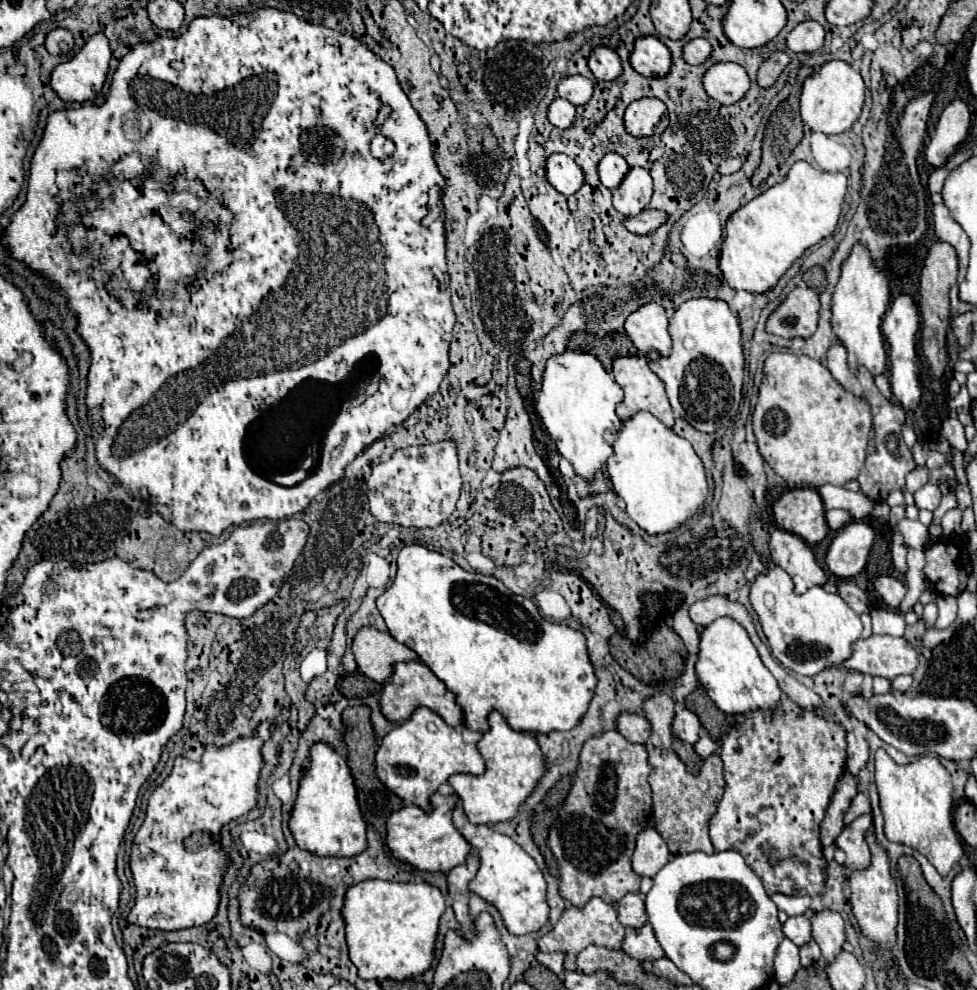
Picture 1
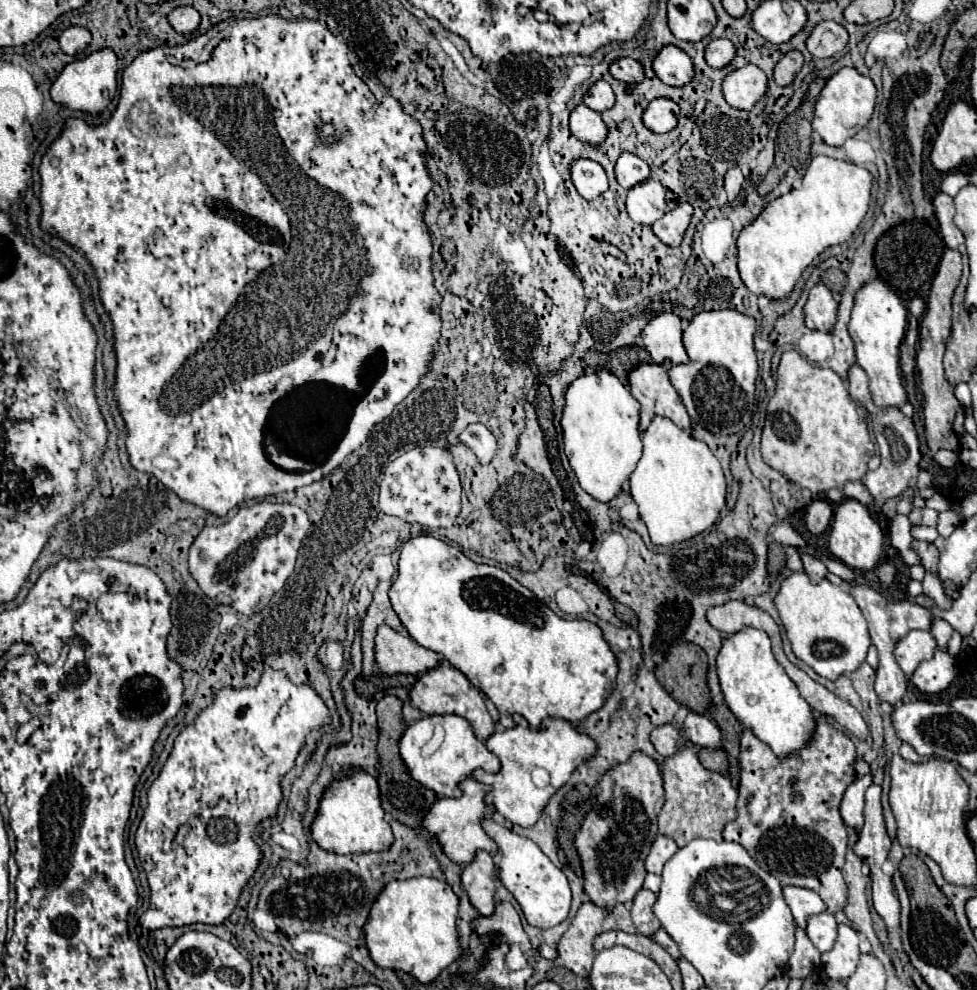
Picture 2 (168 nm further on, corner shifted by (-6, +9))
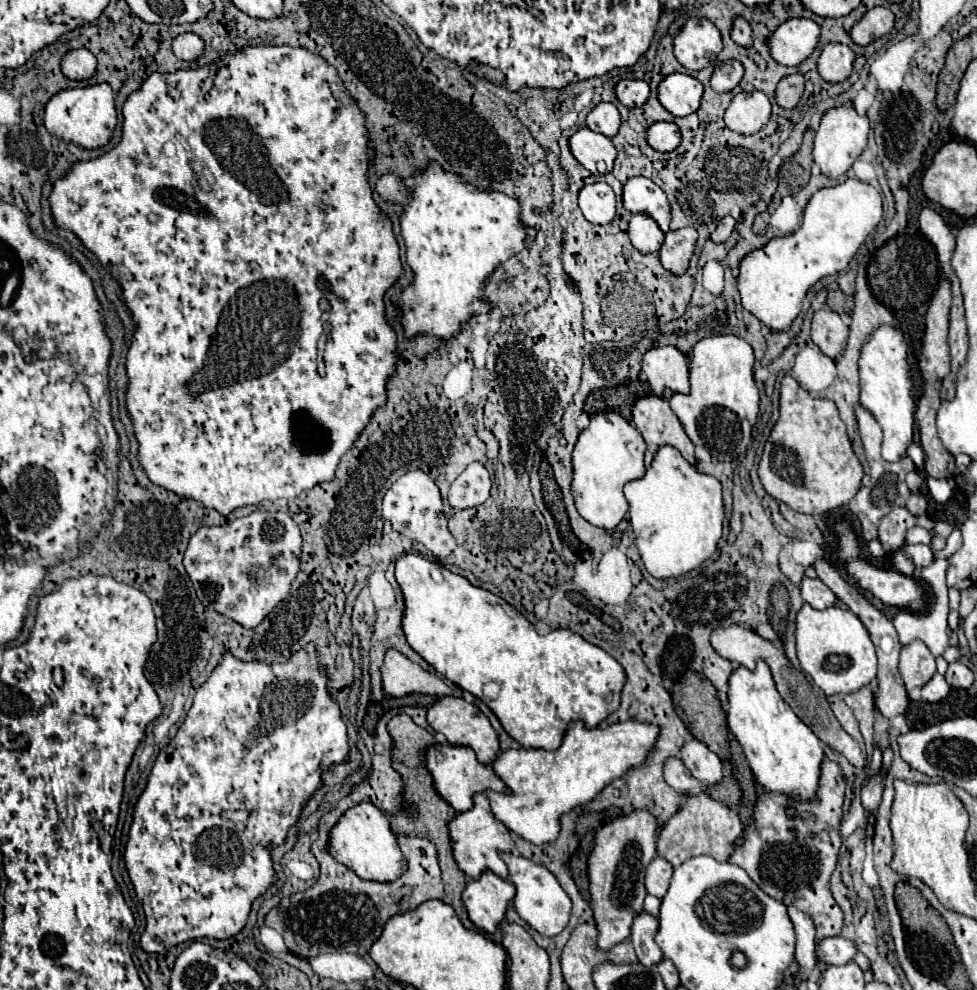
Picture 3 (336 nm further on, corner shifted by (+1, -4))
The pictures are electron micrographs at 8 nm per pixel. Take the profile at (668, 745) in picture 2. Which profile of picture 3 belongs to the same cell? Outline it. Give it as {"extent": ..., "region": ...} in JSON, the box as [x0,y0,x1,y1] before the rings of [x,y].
{"extent":[665,756,707,794],"region":[[[675,756],[673,760],[665,760],[665,782],[679,794],[697,794],[701,790],[707,790],[703,782],[691,778],[691,772]]]}

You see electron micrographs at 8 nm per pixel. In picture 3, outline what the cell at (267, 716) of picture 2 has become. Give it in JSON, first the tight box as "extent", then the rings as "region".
{"extent":[125,644,347,952],"region":[[[307,644],[303,650],[299,650],[295,656],[291,656],[285,664],[263,664],[263,662],[241,662],[233,658],[229,652],[223,656],[219,666],[213,670],[209,680],[197,688],[197,694],[193,698],[193,706],[187,712],[187,718],[175,738],[165,746],[155,766],[149,774],[147,788],[143,790],[141,798],[135,804],[133,824],[129,832],[129,842],[125,850],[125,864],[129,870],[129,878],[135,886],[135,894],[139,902],[143,904],[147,926],[141,934],[141,948],[145,952],[165,952],[181,942],[195,940],[195,938],[231,938],[235,936],[247,922],[251,904],[257,896],[261,896],[275,880],[269,850],[271,846],[279,846],[285,842],[287,830],[291,824],[297,822],[303,802],[321,786],[321,770],[327,768],[333,762],[343,762],[347,756],[347,728],[341,720],[339,708],[335,700],[327,694],[327,676],[319,672],[317,668],[317,654],[315,646]]]}

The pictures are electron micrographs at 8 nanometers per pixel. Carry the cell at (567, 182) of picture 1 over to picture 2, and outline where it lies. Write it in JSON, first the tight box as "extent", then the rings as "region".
{"extent":[570,159,610,201],"region":[[[578,159],[572,163],[570,171],[572,171],[574,187],[584,199],[590,201],[590,199],[600,197],[604,191],[608,191],[610,183],[600,163],[594,163],[590,159]]]}

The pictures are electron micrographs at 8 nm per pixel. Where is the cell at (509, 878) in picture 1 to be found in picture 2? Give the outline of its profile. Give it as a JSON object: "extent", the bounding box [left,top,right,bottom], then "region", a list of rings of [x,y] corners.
{"extent":[482,821,572,929],"region":[[[484,821],[482,827],[488,833],[488,837],[494,839],[500,847],[502,859],[498,863],[498,877],[500,877],[502,885],[520,903],[526,921],[540,929],[548,929],[548,927],[562,923],[570,913],[570,901],[572,901],[572,893],[570,893],[566,875],[528,837],[520,837],[520,835],[512,833],[510,829],[498,825],[496,821]]]}

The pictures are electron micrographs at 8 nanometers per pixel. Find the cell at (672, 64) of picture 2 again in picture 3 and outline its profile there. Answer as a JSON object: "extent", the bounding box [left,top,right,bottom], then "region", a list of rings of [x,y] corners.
{"extent":[659,72,703,116],"region":[[[673,72],[659,84],[659,102],[673,116],[687,116],[699,108],[703,86],[689,74]]]}

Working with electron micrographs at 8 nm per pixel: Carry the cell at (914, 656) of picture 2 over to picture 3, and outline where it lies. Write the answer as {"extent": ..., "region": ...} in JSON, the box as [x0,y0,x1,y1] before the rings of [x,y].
{"extent":[899,640,935,690],"region":[[[913,640],[901,650],[899,672],[907,690],[921,688],[935,674],[935,656],[921,644],[921,640]]]}

